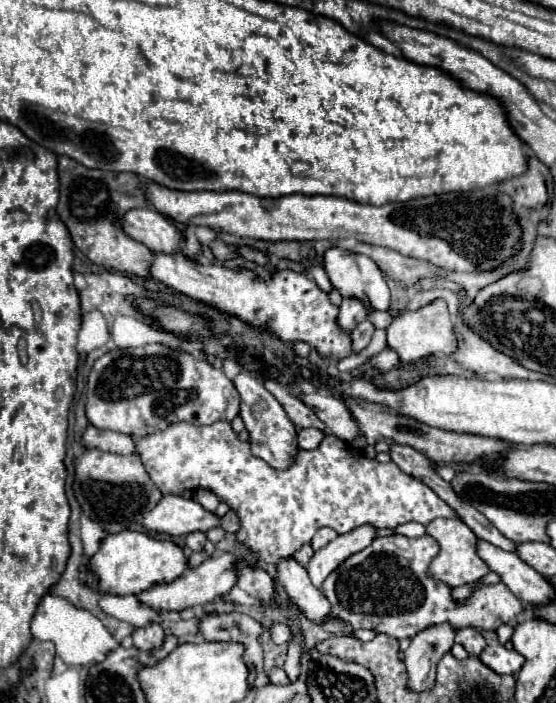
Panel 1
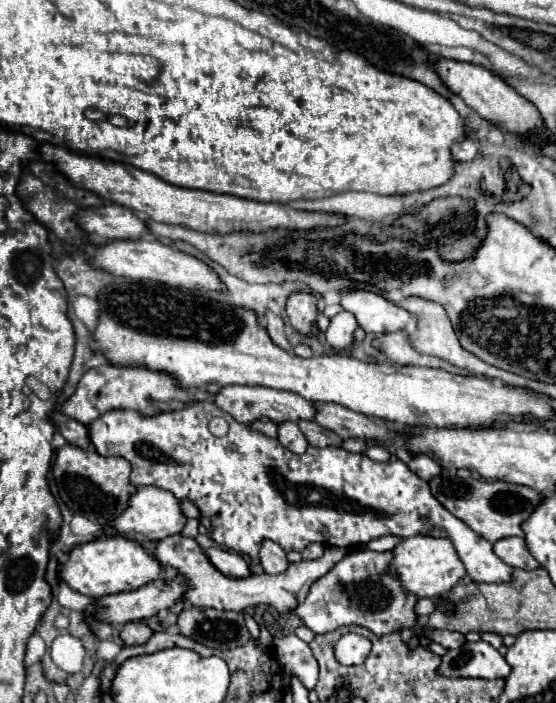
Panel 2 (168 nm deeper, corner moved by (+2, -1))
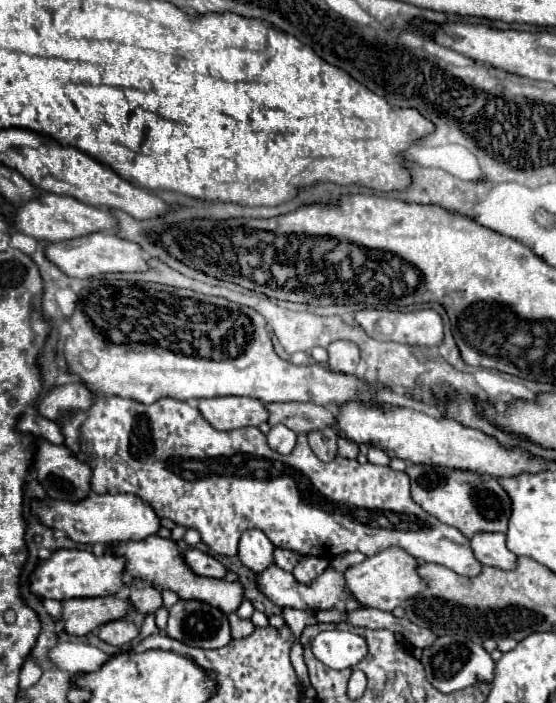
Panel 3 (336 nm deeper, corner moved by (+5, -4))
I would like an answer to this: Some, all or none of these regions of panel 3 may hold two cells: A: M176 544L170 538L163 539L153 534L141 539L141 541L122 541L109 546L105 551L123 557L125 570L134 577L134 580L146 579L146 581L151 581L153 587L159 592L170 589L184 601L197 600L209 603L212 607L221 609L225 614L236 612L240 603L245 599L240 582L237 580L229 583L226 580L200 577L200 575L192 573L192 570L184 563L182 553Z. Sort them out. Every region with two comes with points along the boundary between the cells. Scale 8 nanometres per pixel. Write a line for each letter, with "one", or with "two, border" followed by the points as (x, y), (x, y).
A: one

